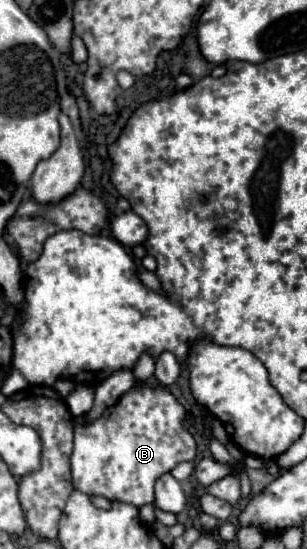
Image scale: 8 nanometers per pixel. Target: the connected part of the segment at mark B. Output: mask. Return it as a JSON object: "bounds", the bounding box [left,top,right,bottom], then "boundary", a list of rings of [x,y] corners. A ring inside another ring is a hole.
{"bounds":[72,386,196,508],"boundary":[[[142,386],[126,392],[120,402],[106,410],[94,424],[82,426],[76,418],[72,482],[74,488],[108,500],[122,500],[140,508],[154,502],[154,482],[182,460],[194,460],[196,442],[182,426],[186,410],[176,402],[168,388]]]}

